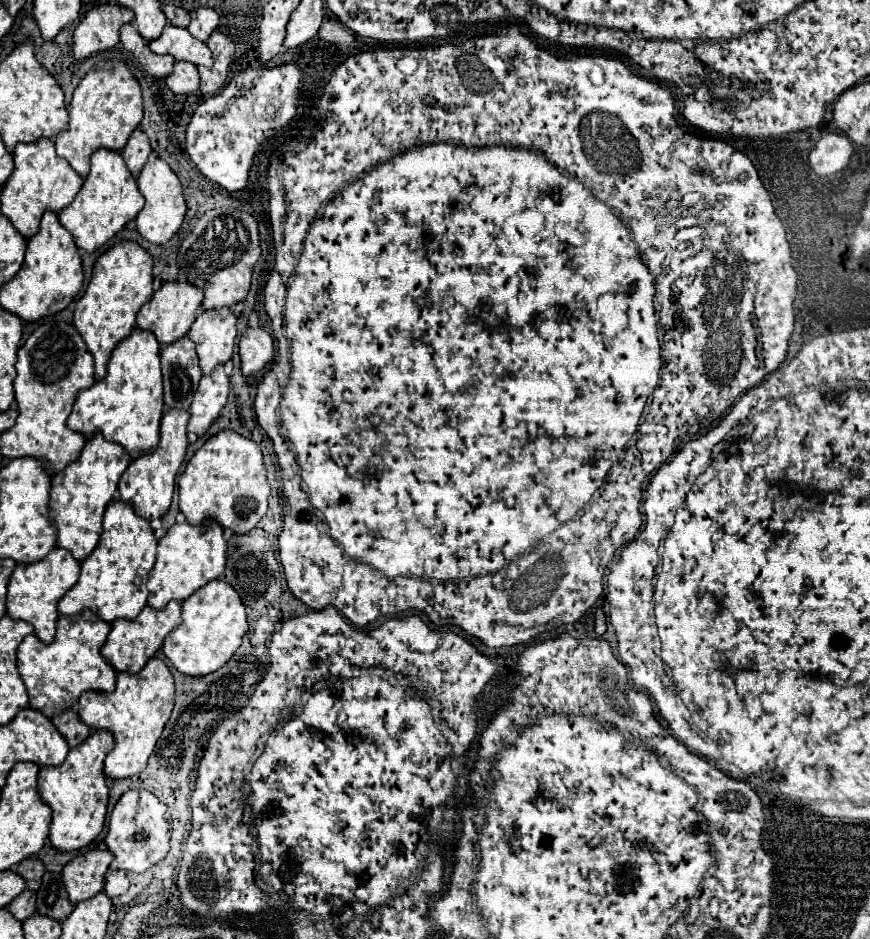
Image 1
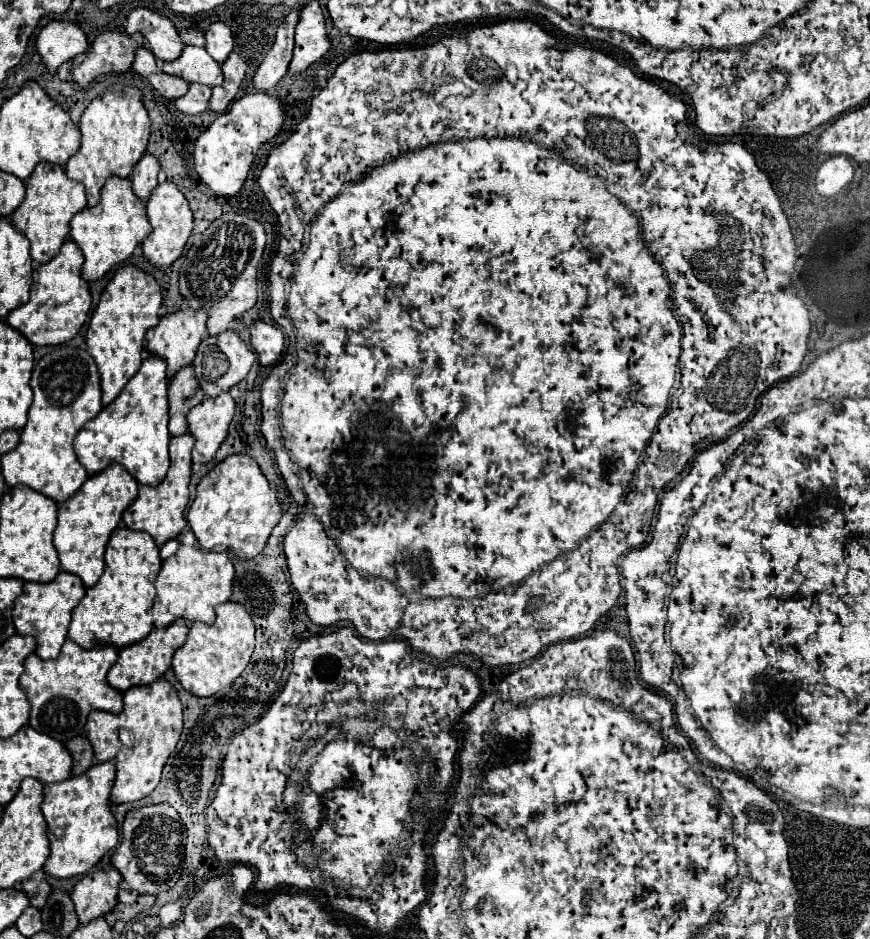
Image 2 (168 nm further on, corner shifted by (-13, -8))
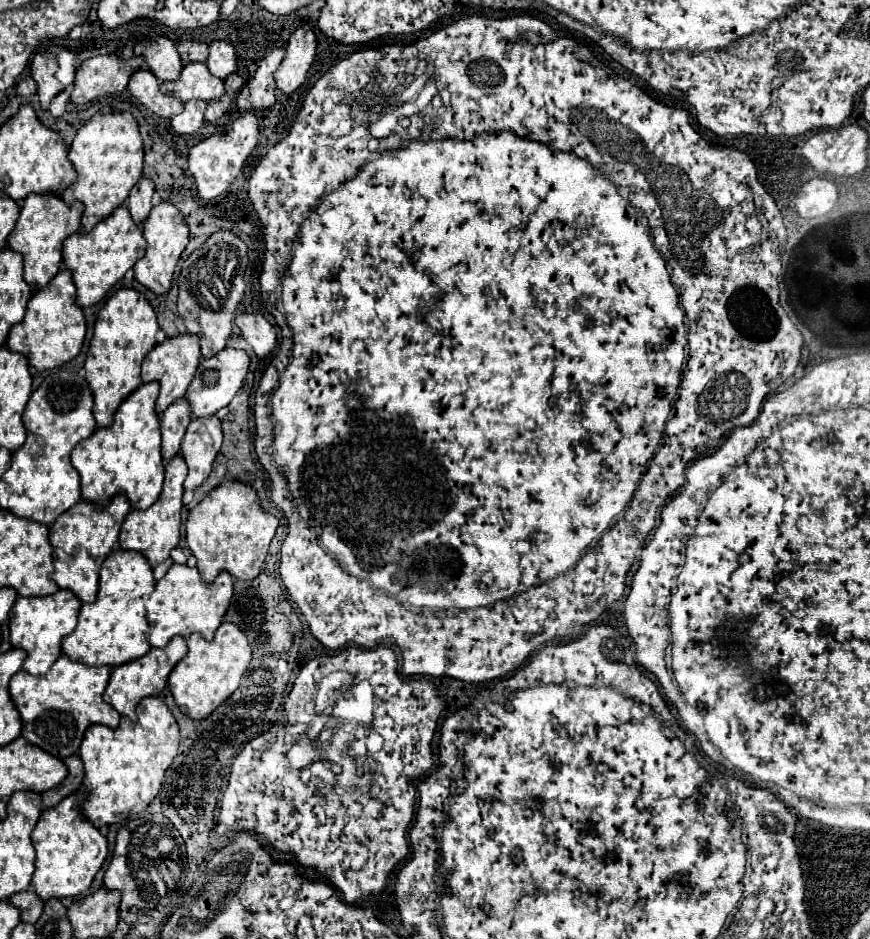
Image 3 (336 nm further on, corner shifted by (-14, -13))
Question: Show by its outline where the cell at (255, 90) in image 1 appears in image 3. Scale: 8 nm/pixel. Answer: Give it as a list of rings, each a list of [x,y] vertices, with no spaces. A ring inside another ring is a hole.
[[[246,111],[246,113],[242,113],[242,117],[238,117],[230,125],[230,129],[226,133],[210,135],[208,139],[194,145],[188,153],[188,169],[196,179],[198,195],[202,199],[214,199],[214,197],[226,193],[226,189],[234,183],[234,179],[242,171],[244,161],[256,147],[258,139],[260,139],[260,115],[256,111]]]

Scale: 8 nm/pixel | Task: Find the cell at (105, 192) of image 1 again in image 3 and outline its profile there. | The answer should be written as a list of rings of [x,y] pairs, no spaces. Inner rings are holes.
[[[126,205],[116,207],[116,211],[104,217],[90,233],[78,231],[64,239],[64,265],[72,271],[72,281],[76,285],[80,307],[90,307],[98,303],[108,289],[124,277],[124,273],[140,259],[146,251],[146,239],[138,223],[134,223]]]

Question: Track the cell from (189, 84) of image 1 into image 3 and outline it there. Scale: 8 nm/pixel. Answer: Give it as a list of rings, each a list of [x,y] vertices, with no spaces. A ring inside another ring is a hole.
[[[188,101],[184,105],[184,111],[172,117],[172,129],[182,135],[196,133],[204,123],[204,111],[206,111],[206,101]]]

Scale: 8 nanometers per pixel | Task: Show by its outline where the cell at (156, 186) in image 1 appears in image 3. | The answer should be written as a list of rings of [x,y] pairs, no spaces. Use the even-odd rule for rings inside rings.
[[[162,201],[150,211],[148,219],[142,223],[142,231],[148,245],[146,245],[146,255],[134,265],[134,277],[138,283],[146,285],[154,293],[166,293],[172,285],[174,267],[188,245],[188,223],[178,207],[174,207],[168,201]]]

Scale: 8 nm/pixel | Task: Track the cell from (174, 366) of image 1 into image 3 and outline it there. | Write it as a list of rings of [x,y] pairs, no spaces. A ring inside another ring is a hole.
[[[182,397],[180,401],[174,401],[168,405],[164,415],[160,415],[160,427],[162,427],[162,457],[168,461],[172,455],[180,451],[184,431],[192,419],[190,403]]]

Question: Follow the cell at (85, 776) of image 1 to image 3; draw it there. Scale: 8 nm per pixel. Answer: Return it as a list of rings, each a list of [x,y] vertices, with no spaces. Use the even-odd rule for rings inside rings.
[[[76,791],[64,797],[58,805],[42,811],[36,823],[36,829],[32,833],[32,843],[36,849],[32,889],[44,901],[48,901],[50,897],[60,899],[84,893],[108,857],[108,839],[82,813],[82,801],[86,797],[86,791]]]

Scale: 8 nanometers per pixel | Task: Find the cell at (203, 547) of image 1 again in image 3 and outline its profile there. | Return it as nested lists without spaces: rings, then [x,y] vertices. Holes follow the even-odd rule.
[[[172,563],[166,575],[156,583],[150,599],[146,601],[146,617],[148,617],[148,637],[152,647],[164,647],[174,635],[190,637],[190,633],[202,633],[206,641],[214,637],[214,631],[224,621],[224,613],[230,605],[234,593],[230,573],[220,573],[212,585],[206,585],[200,577],[198,567],[188,567],[180,563]]]

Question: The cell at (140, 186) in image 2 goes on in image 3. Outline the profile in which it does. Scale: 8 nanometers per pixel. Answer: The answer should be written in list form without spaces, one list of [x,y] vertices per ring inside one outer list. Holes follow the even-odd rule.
[[[142,177],[138,185],[130,191],[126,205],[136,223],[142,223],[148,217],[152,209],[152,193],[154,193],[154,181],[150,177]]]

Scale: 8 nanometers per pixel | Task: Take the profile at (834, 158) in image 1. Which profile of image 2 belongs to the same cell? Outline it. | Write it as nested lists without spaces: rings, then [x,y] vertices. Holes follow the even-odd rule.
[[[835,156],[825,160],[815,176],[815,188],[823,198],[839,194],[853,178],[853,164],[845,156]]]

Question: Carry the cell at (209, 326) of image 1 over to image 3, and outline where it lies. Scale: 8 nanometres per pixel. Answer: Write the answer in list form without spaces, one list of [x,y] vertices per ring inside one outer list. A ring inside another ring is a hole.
[[[226,347],[212,357],[200,357],[196,375],[186,391],[186,399],[192,407],[192,417],[206,417],[206,415],[220,411],[224,405],[228,405],[232,397],[240,391],[244,377],[248,373],[248,367],[250,367],[248,353],[242,349],[234,349],[234,347]]]

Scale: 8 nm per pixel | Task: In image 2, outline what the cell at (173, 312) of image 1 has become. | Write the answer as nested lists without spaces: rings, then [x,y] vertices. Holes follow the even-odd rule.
[[[185,308],[185,310],[177,310],[175,314],[171,316],[165,316],[161,318],[161,322],[151,328],[151,332],[147,332],[147,338],[145,338],[145,348],[153,354],[153,356],[159,356],[161,360],[167,362],[167,376],[169,380],[185,366],[191,366],[193,364],[193,358],[195,358],[195,352],[201,344],[201,338],[205,336],[205,320],[207,320],[207,312],[193,312],[191,308]]]

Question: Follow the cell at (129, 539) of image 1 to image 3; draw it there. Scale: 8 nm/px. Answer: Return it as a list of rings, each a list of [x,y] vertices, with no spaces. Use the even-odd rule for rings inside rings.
[[[116,549],[112,551],[102,569],[98,583],[98,597],[94,603],[84,603],[78,615],[78,627],[74,633],[64,637],[62,653],[84,665],[108,665],[116,667],[124,661],[132,661],[150,649],[148,641],[148,621],[146,621],[146,601],[154,589],[152,567],[138,551]]]

